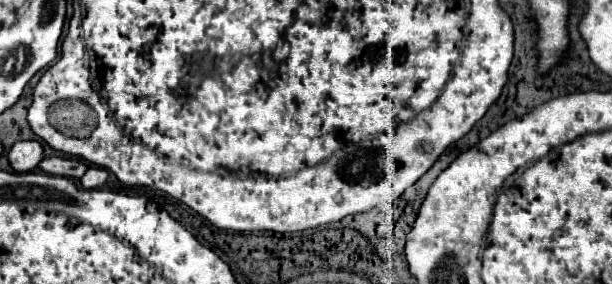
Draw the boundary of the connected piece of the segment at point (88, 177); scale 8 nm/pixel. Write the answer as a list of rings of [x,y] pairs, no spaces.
[[[89,166],[89,170],[83,174],[81,178],[81,186],[83,188],[99,188],[107,182],[109,172],[105,168],[97,168],[97,166]]]

